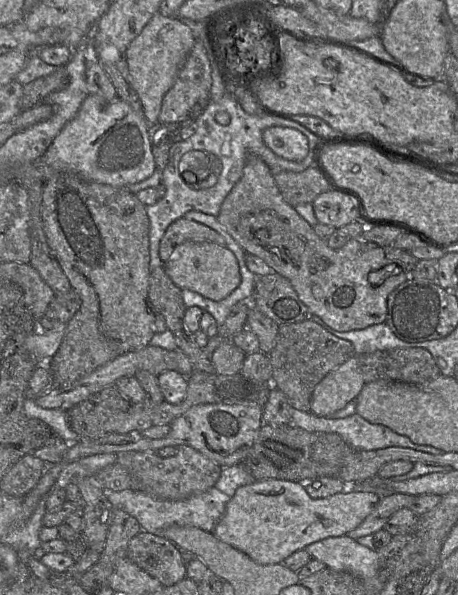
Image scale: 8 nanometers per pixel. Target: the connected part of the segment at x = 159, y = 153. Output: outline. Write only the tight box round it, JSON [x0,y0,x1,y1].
[149,117,196,170]

